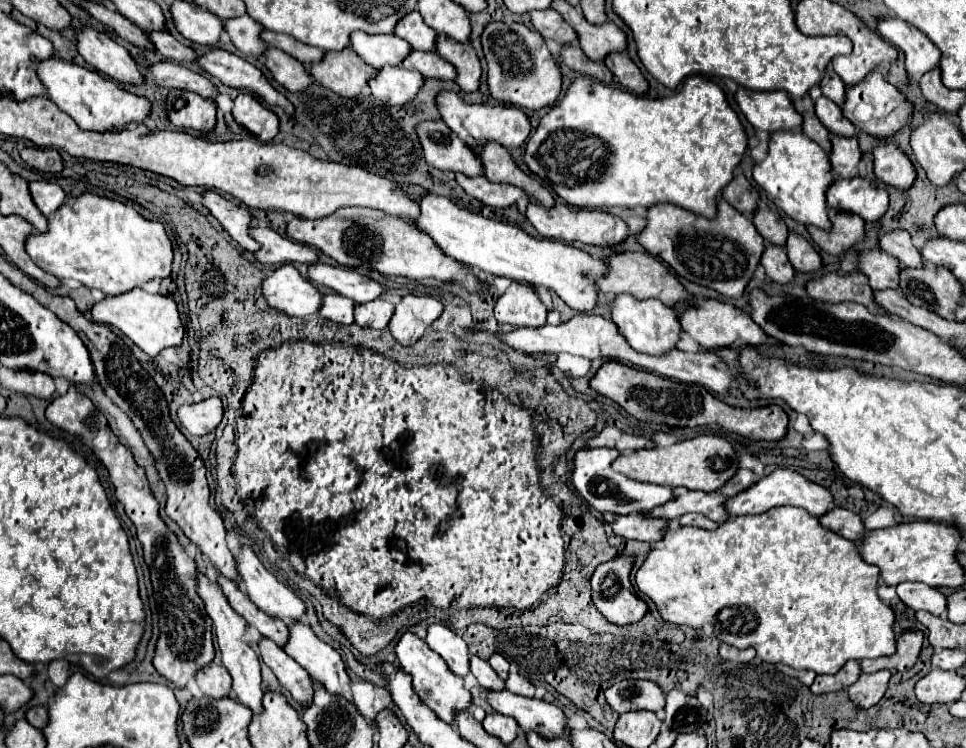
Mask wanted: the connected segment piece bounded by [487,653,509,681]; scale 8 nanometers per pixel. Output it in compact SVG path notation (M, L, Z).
M495 653L495 655L491 655L487 661L489 661L489 665L495 669L495 673L499 675L499 679L505 681L505 679L507 679L507 673L509 673L509 663L507 663L507 659Z

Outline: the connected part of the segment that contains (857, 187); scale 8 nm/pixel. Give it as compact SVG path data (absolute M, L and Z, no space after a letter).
M863 177L837 179L827 193L827 205L829 209L853 213L867 223L875 223L889 209L889 195L883 185L875 185Z

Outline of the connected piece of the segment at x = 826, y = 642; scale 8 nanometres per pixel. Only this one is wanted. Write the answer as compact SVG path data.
M773 507L759 515L741 515L733 521L721 523L715 531L703 531L699 527L681 527L677 533L671 535L671 531L663 533L663 539L657 547L651 547L647 553L643 565L635 573L635 585L641 593L645 593L655 605L663 621L675 623L675 625L687 625L691 629L701 629L705 625L713 627L713 633L719 641L733 645L737 649L753 647L757 651L757 657L761 657L765 663L783 663L793 669L811 669L815 673L837 673L845 661L849 659L865 659L865 657L883 657L895 653L895 635L893 635L893 609L879 601L877 597L877 585L879 585L879 569L875 565L865 563L859 559L857 547L853 541L847 541L839 537L837 533L825 529L819 525L817 517L809 515L803 509L797 507Z

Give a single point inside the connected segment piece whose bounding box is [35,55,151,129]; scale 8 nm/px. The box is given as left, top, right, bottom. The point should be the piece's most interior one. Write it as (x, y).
(95, 102)

